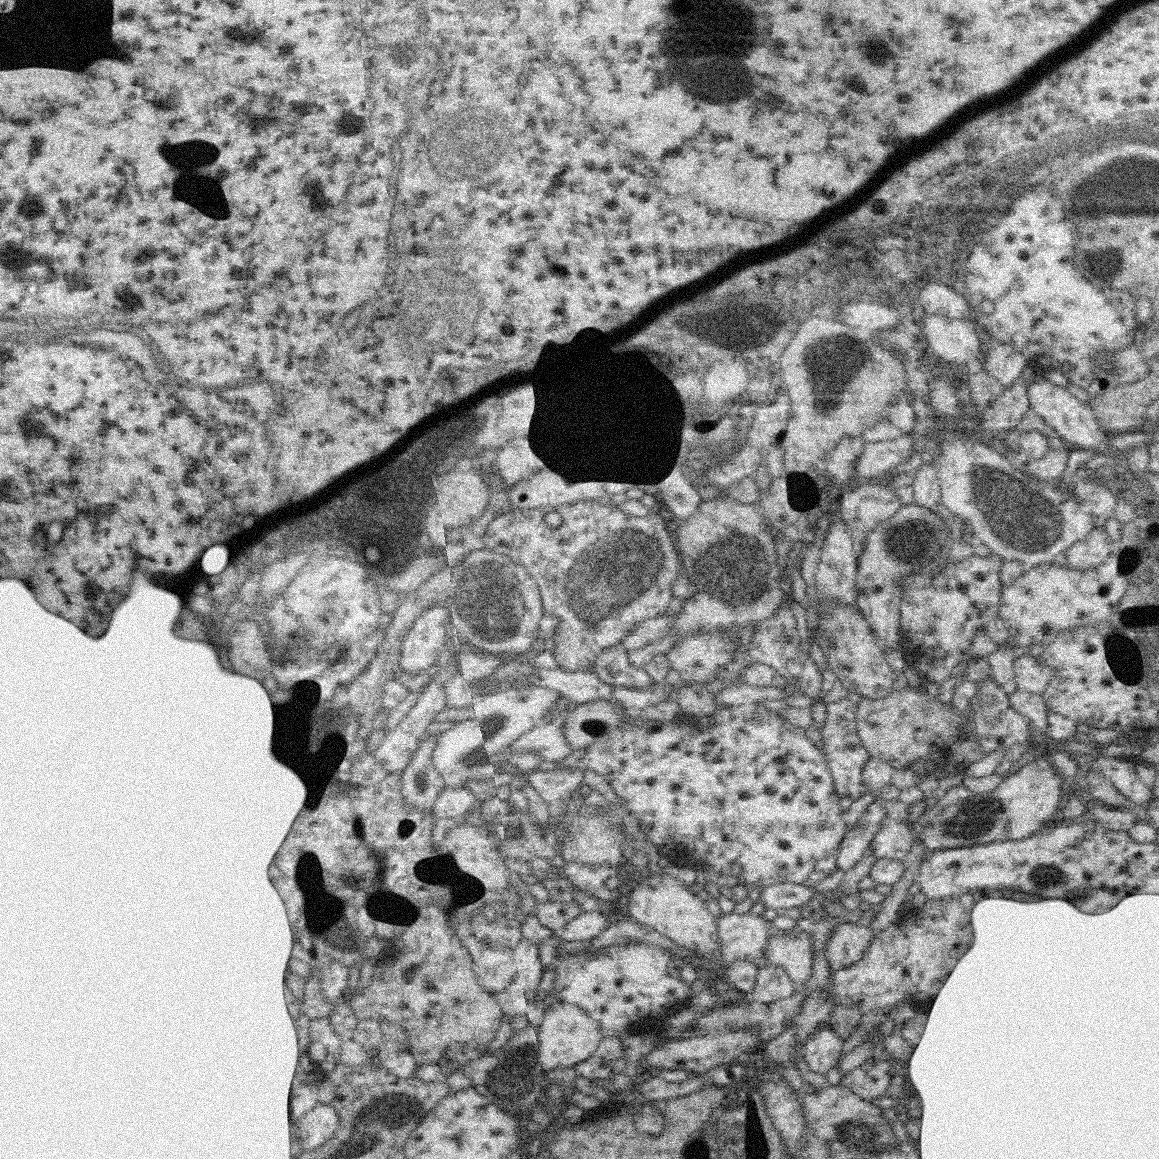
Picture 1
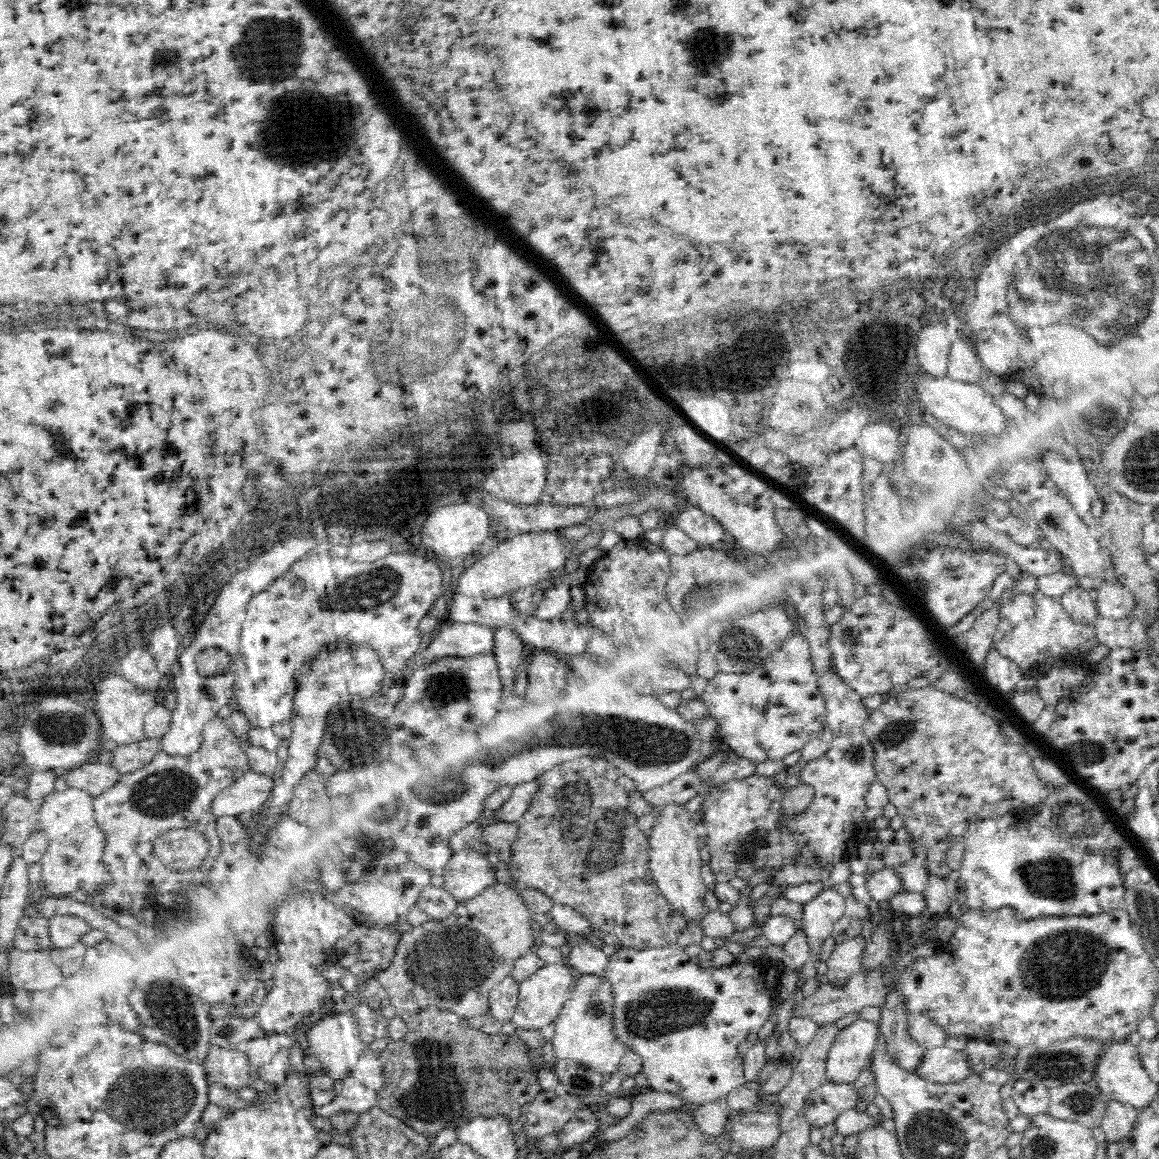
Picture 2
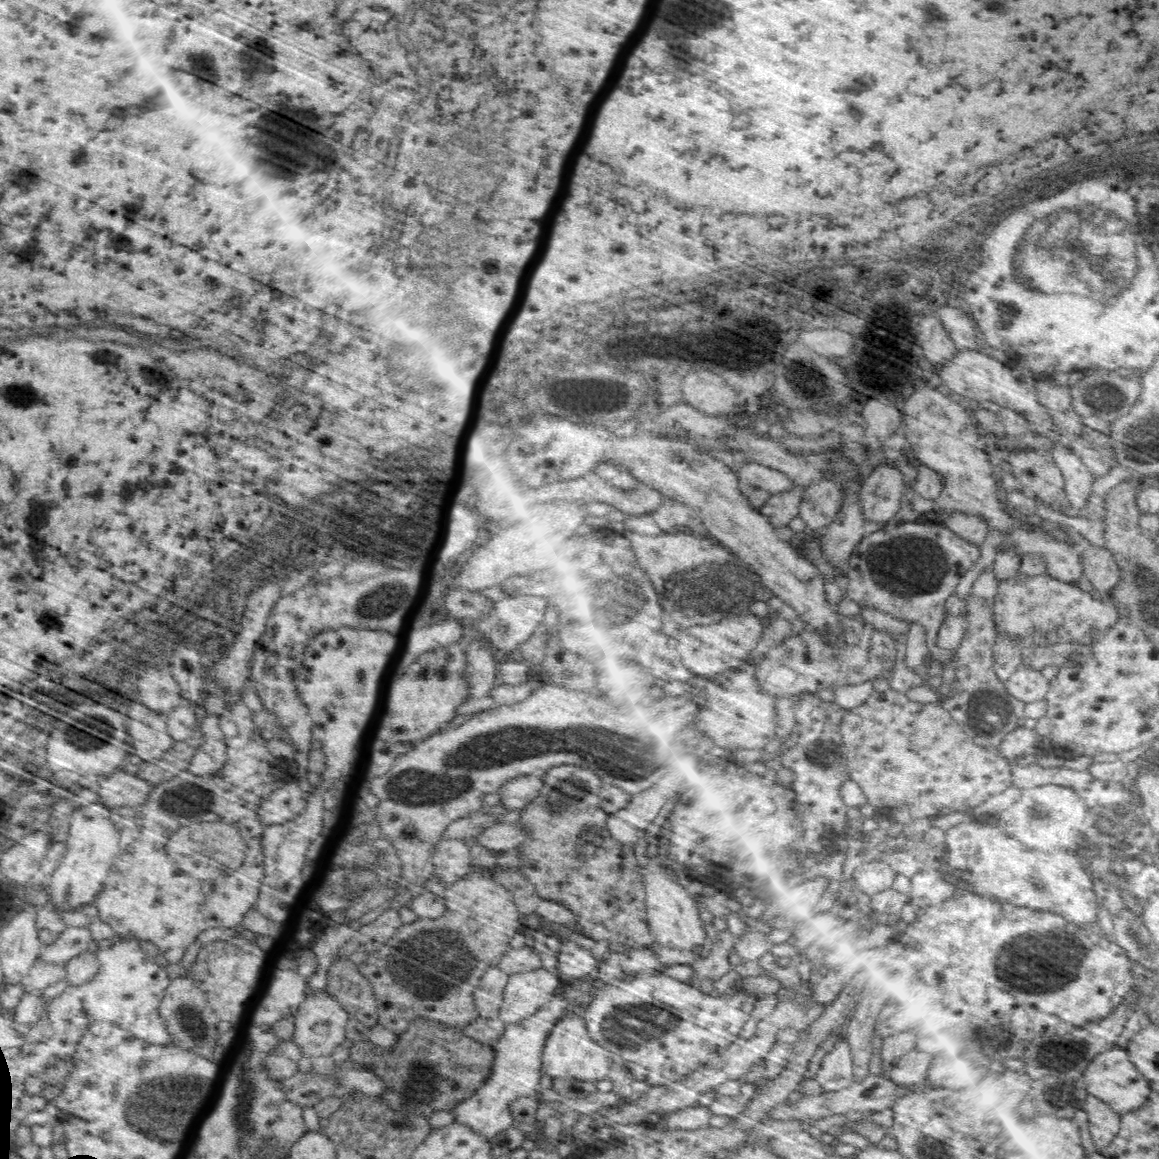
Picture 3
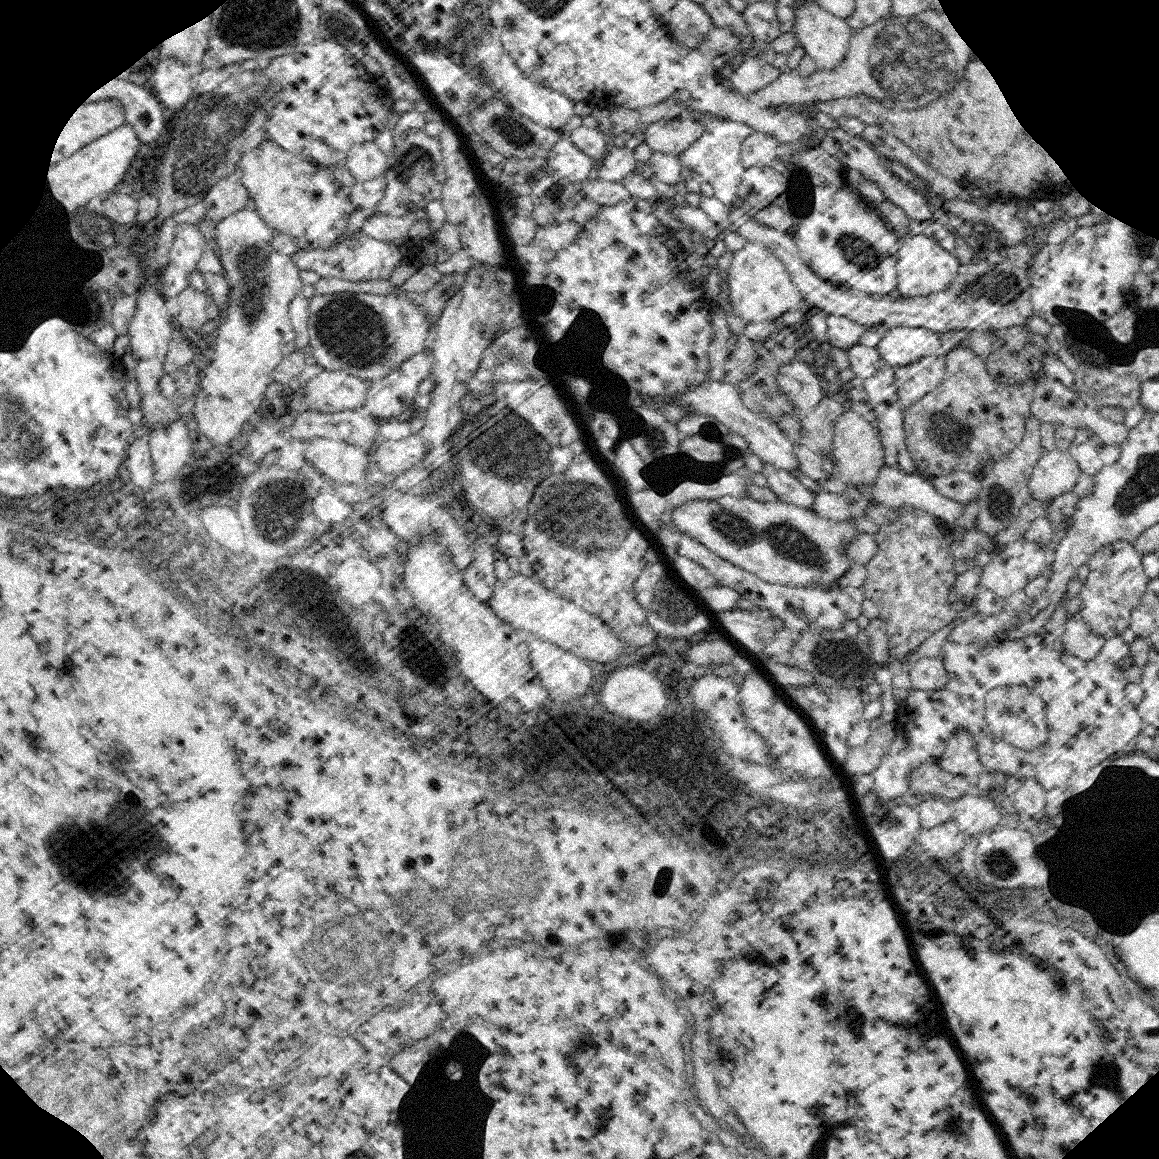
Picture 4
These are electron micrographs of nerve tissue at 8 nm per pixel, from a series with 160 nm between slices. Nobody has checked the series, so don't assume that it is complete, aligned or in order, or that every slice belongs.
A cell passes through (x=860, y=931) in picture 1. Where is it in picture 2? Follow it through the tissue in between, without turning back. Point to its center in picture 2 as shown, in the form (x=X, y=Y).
(x=847, y=963)

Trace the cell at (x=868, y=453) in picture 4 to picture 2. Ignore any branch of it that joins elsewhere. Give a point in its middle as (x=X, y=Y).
(x=453, y=965)

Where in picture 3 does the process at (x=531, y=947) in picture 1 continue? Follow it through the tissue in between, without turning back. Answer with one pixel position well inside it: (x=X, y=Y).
(x=526, y=995)

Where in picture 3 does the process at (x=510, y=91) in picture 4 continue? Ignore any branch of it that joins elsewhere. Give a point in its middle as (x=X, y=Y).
(x=927, y=888)

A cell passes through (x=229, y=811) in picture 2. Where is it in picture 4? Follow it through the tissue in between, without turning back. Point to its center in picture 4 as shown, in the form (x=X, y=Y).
(x=929, y=674)

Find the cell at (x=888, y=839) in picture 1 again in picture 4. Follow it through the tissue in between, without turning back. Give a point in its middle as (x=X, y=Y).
(x=574, y=163)

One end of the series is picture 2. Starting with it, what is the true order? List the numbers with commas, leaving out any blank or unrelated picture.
2, 3, 4, 1

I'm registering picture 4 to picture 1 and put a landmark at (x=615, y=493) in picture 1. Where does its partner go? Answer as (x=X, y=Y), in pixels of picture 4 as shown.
(x=516, y=580)

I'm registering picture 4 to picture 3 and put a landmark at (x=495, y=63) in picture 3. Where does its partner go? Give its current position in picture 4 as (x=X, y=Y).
(x=265, y=995)

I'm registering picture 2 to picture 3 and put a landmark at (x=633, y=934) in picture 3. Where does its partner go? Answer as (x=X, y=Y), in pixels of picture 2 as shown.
(x=648, y=919)

